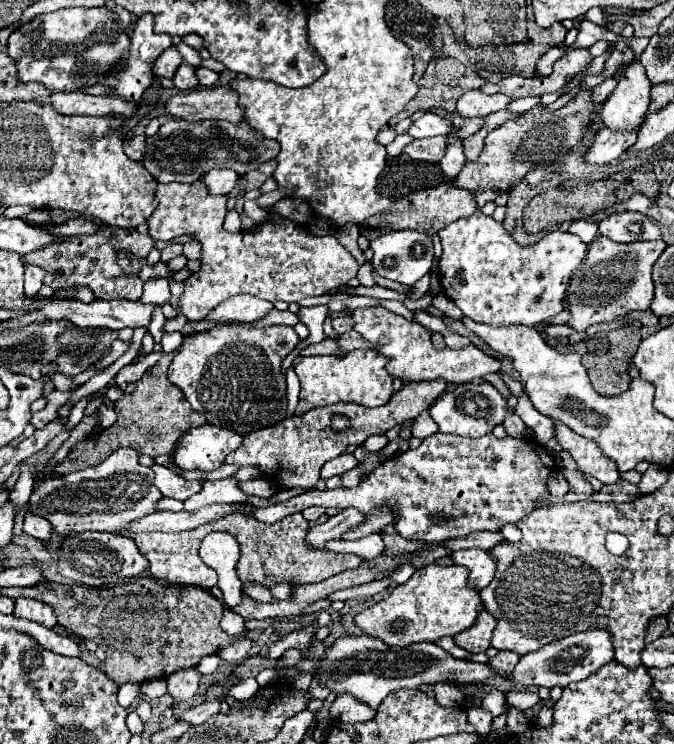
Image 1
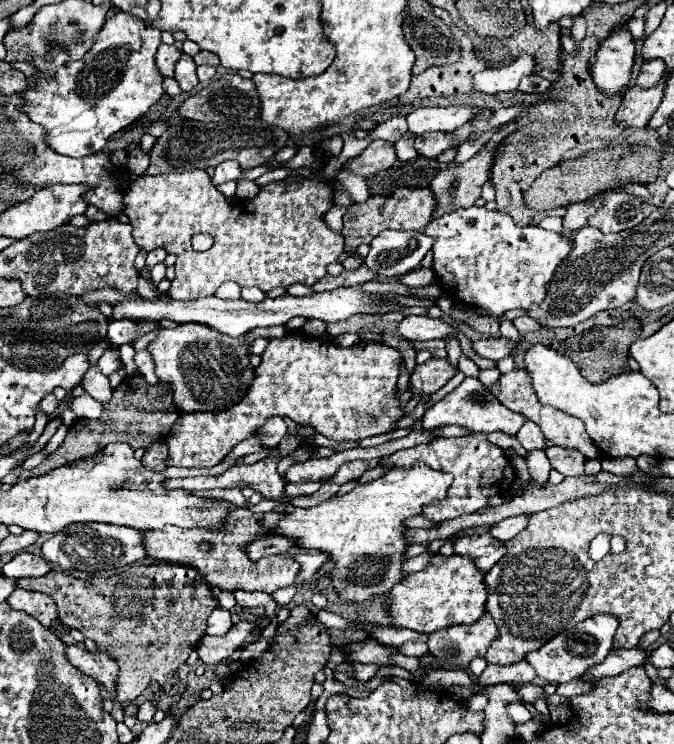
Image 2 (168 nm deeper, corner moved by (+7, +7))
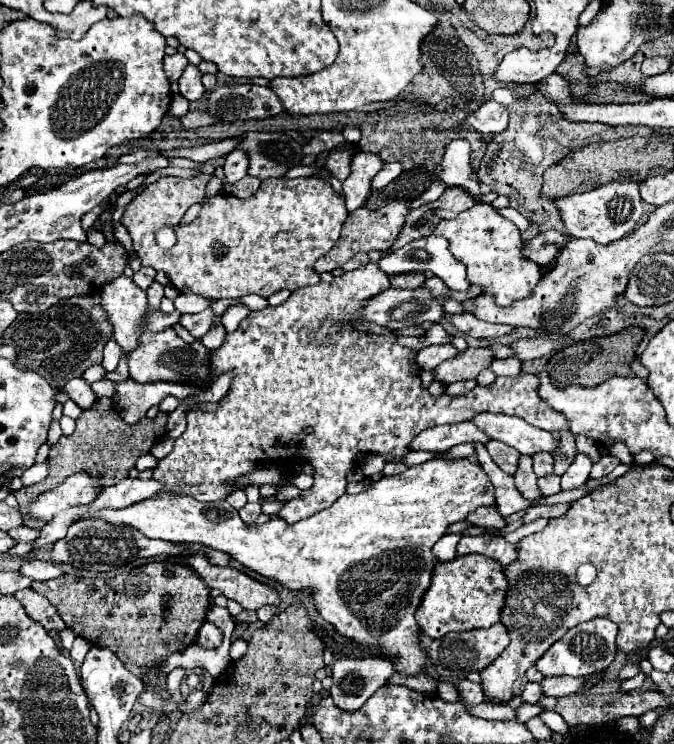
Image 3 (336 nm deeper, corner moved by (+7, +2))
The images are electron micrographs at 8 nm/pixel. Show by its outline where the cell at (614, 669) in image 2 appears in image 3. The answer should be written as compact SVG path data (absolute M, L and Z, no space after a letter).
M564 676L544 678L540 686L544 696L566 696L578 692L584 686L584 678L564 678Z

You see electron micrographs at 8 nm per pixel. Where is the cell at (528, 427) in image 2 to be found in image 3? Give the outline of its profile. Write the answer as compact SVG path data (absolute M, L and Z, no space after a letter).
M534 454L532 460L534 460L534 474L538 478L554 474L554 458L550 454Z

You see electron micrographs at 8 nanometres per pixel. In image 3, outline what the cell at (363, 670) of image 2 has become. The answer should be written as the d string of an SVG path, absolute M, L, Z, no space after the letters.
M340 658L332 664L332 688L330 696L334 698L334 704L340 706L344 712L356 712L362 708L362 704L380 688L386 684L386 680L392 676L394 666L388 660L382 658Z

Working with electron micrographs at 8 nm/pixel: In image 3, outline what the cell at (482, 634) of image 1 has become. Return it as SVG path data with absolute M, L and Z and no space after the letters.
M498 622L486 630L470 630L470 632L458 632L458 634L450 632L438 640L432 640L426 652L440 680L458 682L458 680L464 680L470 672L482 672L486 666L490 666L502 654L508 642L510 642L510 636L506 632L506 626Z

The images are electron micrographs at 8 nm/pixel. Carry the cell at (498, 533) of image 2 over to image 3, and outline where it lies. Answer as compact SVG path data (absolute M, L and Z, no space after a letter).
M566 502L566 504L540 504L540 506L530 506L528 512L526 512L526 516L524 516L524 522L528 524L528 522L532 522L536 518L558 518L558 516L566 514L570 506L572 506L570 502Z

